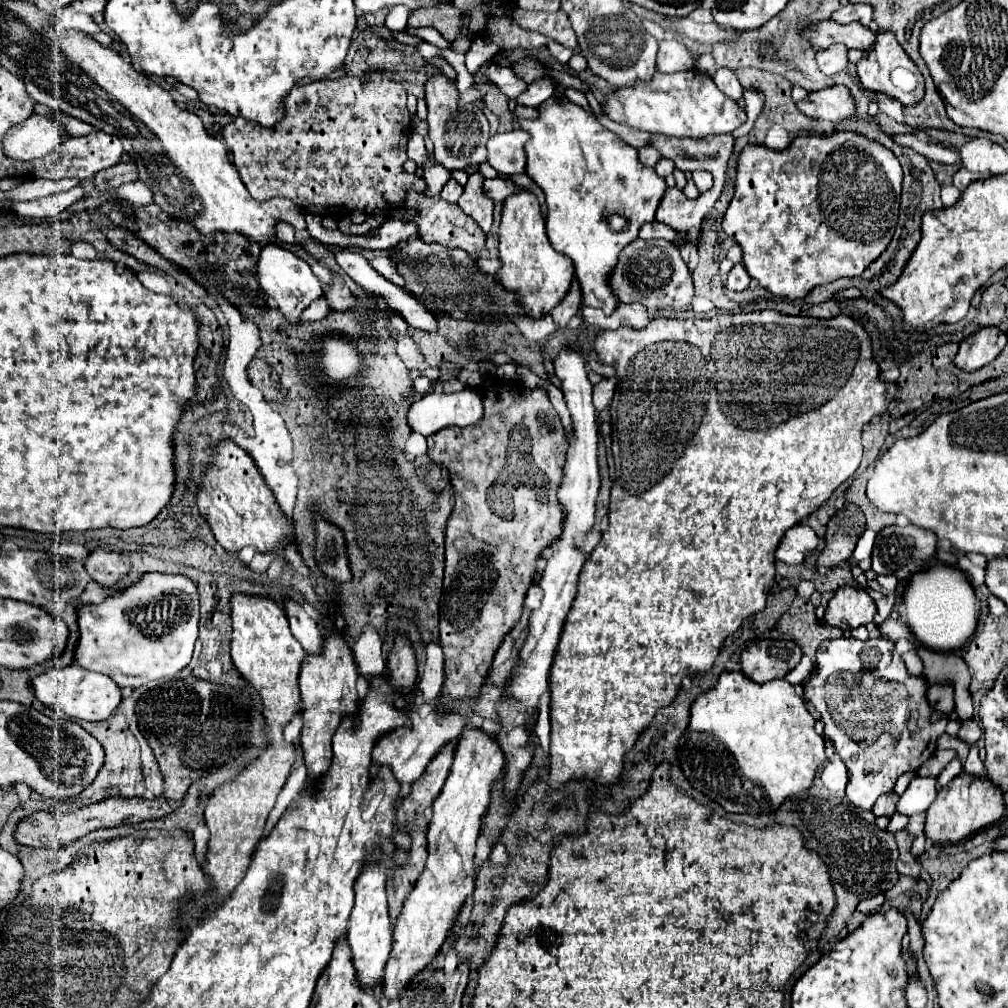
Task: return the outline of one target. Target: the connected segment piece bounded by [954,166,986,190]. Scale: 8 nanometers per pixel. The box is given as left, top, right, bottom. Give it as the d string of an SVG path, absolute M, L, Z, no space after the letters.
M962 166L960 172L954 176L954 186L956 186L958 190L966 190L970 182L982 180L982 178L986 178L986 176L984 176L984 174L978 174L978 172L970 172L970 170L966 170L966 168Z

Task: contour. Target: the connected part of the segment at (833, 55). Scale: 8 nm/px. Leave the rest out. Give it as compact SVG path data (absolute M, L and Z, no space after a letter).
M834 44L826 50L818 50L816 60L818 60L820 70L826 76L834 76L834 74L846 70L846 66L848 66L848 48L842 46L842 44Z

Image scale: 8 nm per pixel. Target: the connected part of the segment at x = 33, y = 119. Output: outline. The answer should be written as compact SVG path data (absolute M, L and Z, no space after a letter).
M32 114L18 126L12 126L4 136L4 152L14 160L34 160L44 158L62 142L62 132L52 118L42 114Z

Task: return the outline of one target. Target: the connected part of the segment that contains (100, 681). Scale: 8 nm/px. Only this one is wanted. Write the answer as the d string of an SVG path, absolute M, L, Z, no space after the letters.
M76 664L66 666L66 668L52 668L52 670L36 676L32 680L32 686L34 686L36 698L42 704L56 706L56 708L64 710L68 716L80 718L80 720L92 720L92 722L108 720L114 714L114 710L118 708L118 704L122 702L120 688L114 680L106 678L104 674L84 670Z

